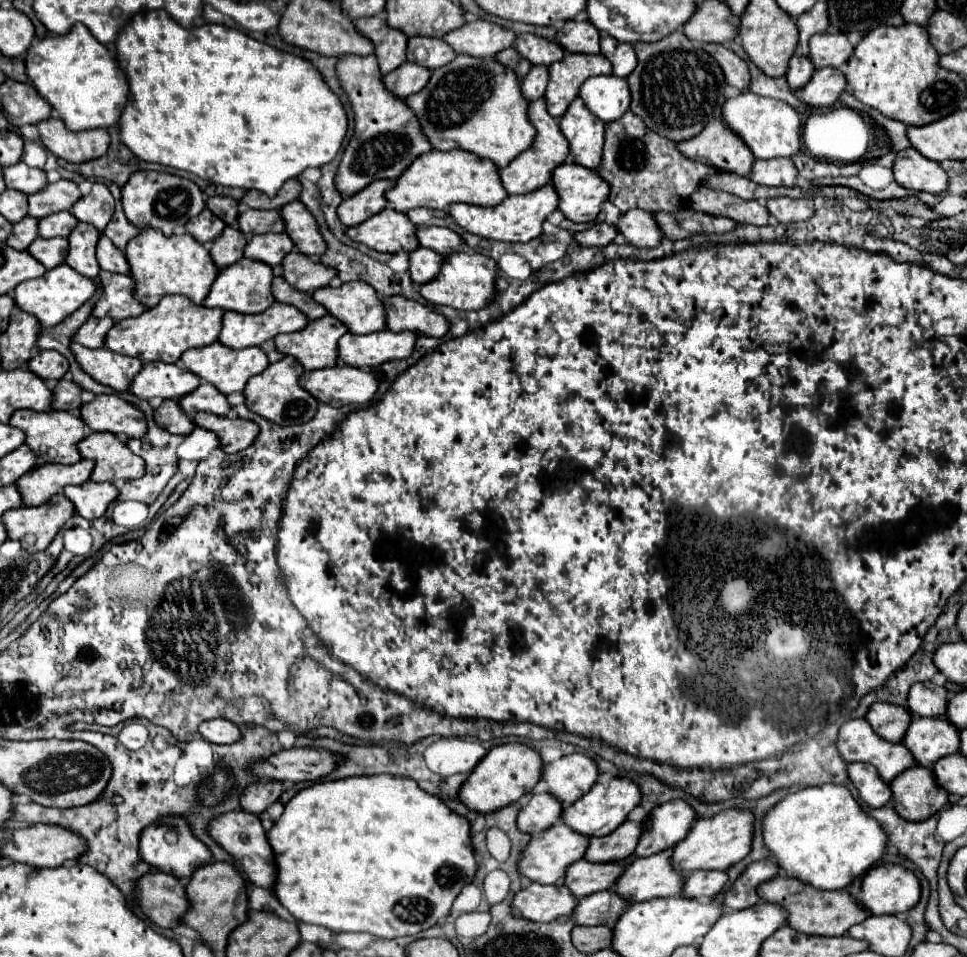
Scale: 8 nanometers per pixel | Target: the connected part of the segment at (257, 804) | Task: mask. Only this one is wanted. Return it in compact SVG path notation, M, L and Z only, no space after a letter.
M267 781L267 783L253 783L249 787L245 787L245 791L239 797L239 805L243 811L249 813L263 813L271 803L275 803L279 799L283 791L283 785L277 781Z

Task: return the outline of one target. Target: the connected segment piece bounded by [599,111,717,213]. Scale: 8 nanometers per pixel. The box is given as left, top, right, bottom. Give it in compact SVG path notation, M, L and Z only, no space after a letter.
M631 111L605 127L605 151L599 175L611 185L609 201L615 203L621 213L629 209L645 209L653 213L679 211L685 207L683 203L689 201L689 195L703 185L703 179L715 173L717 169L679 155L677 145L671 139L645 127L645 123Z

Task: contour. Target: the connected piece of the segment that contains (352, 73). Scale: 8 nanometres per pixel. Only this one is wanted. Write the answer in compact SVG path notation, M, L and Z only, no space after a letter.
M347 55L339 59L337 75L355 111L355 135L343 153L335 179L341 195L349 197L377 179L397 179L419 155L431 151L433 145L425 139L421 123L409 111L405 99L397 99L397 95L385 91L375 55Z

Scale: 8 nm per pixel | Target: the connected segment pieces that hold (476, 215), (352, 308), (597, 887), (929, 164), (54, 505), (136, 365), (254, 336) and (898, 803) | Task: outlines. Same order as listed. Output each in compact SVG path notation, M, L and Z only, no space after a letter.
M553 183L539 187L529 195L509 195L497 207L481 207L481 205L467 205L467 203L453 203L447 209L449 215L455 217L457 225L467 229L469 233L497 239L497 241L531 241L543 233L543 221L557 209L557 191L553 191Z
M343 283L341 287L325 287L313 293L313 299L321 303L333 317L347 325L351 333L373 333L385 329L385 307L381 307L381 299L377 299L377 291L367 283Z
M579 859L571 867L567 867L563 885L577 899L581 899L591 893L611 889L621 873L623 873L621 863L589 863L585 859Z
M915 149L897 153L893 173L895 181L911 191L943 193L949 187L949 175L945 173L945 169L939 163L925 159Z
M63 493L55 495L49 503L37 507L19 507L3 515L3 523L9 539L15 539L29 553L37 553L49 547L61 527L73 517L73 503Z
M73 343L71 351L83 371L87 371L97 383L113 387L115 391L127 391L129 383L133 383L133 375L143 367L139 359L129 359L127 355L117 355L109 349L87 349Z
M279 301L259 315L237 315L235 311L225 311L219 341L233 349L261 345L279 333L301 331L307 321L305 313L297 311L297 307Z
M913 765L891 783L893 807L905 821L925 821L947 803L947 793L935 783L933 771Z

